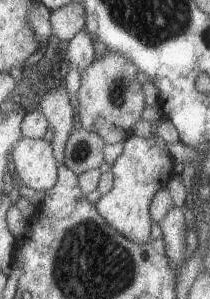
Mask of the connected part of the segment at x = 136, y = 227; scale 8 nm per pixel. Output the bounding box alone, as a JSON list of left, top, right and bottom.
[95,134,174,243]

